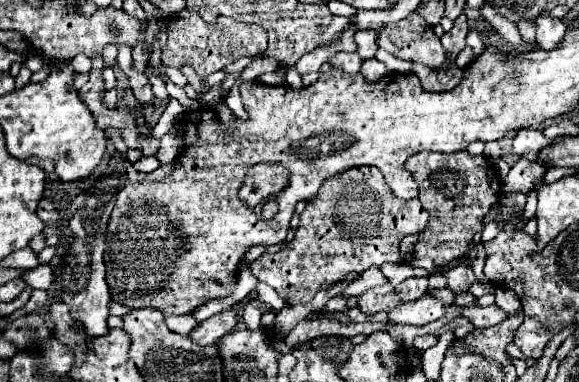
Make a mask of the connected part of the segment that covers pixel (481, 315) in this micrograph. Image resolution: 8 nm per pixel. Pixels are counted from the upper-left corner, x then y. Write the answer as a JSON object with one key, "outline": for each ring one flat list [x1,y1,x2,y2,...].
{"outline":[[455,303,445,309,445,313,460,311,471,324,475,324,477,328,485,328,485,326,495,326,499,324,507,314,499,308,499,306,473,306,473,308,464,308]]}

